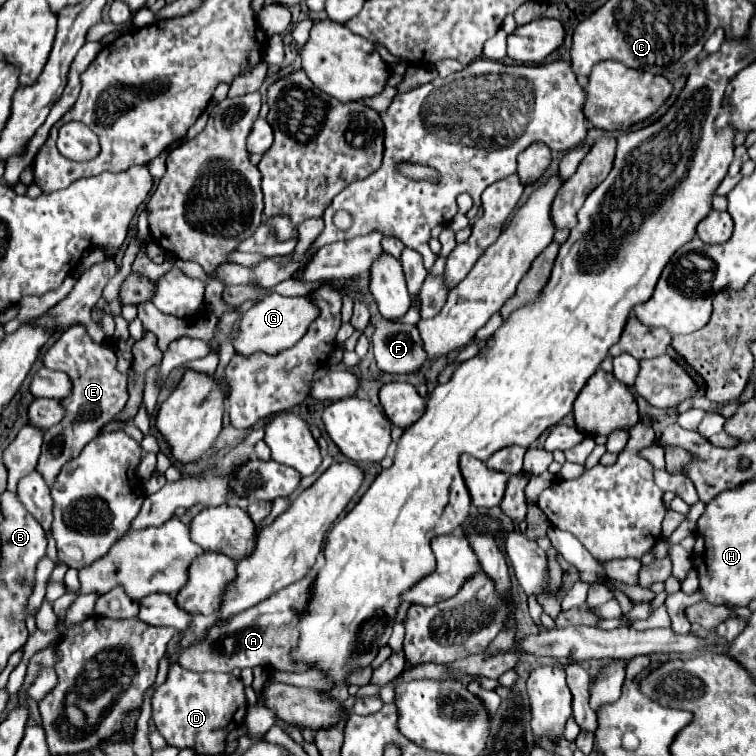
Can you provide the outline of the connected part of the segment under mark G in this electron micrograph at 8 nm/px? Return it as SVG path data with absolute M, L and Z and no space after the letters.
M280 294L264 296L248 312L244 312L238 334L232 338L232 346L240 356L250 356L254 352L278 354L282 350L288 350L288 346L294 346L306 334L310 322L316 316L318 316L318 306L310 302L308 296L300 298L286 298Z

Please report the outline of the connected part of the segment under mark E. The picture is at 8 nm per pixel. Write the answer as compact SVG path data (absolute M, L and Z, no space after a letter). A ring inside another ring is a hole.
M70 326L68 330L64 330L62 336L44 354L42 362L50 370L66 372L72 382L72 394L62 400L62 406L66 408L62 422L44 430L42 456L36 468L44 476L48 486L52 486L60 468L72 458L76 458L80 450L100 434L102 426L116 418L120 410L124 410L128 398L128 380L116 370L116 352L108 344L96 344L88 336L84 326Z

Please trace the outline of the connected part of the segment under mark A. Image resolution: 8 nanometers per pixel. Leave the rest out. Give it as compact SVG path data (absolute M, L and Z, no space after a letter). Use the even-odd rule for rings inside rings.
M308 574L302 580L286 586L272 598L260 602L258 606L230 616L228 620L216 622L214 626L210 626L210 632L206 632L206 638L202 642L180 650L178 664L192 672L232 672L234 668L254 666L270 666L282 672L306 672L306 664L290 660L290 650L298 638L298 618L290 612L290 608L304 606L312 582L314 574Z

